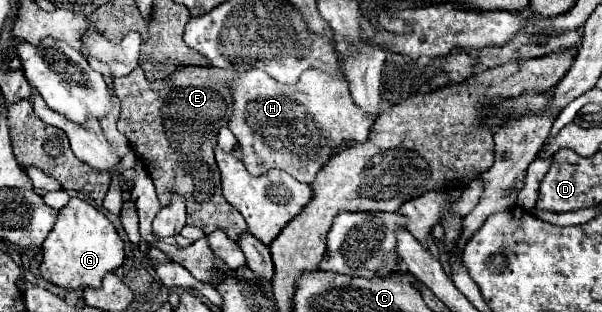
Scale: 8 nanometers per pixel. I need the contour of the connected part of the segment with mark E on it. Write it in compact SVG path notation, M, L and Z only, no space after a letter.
M140 66L129 75L115 79L115 93L120 99L121 109L117 129L129 139L131 149L141 159L147 173L151 175L157 197L161 205L169 203L169 195L177 193L185 199L187 205L187 225L201 227L207 235L221 229L227 233L231 241L237 241L245 231L247 223L233 209L223 193L221 193L221 181L219 181L219 169L215 163L215 143L217 133L223 125L227 125L231 113L233 113L233 97L231 97L231 81L235 79L235 71L229 69L217 69L217 67L185 67L175 71L171 77L163 81L147 81Z

